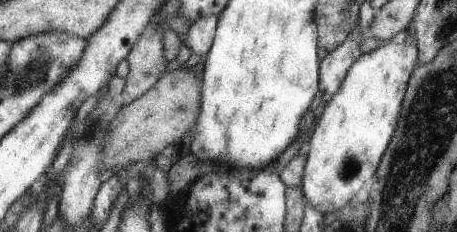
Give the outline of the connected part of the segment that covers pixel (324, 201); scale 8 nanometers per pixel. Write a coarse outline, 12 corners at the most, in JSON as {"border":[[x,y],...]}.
{"border":[[412,35],[357,58],[306,145],[325,216],[376,174],[417,64]]}

